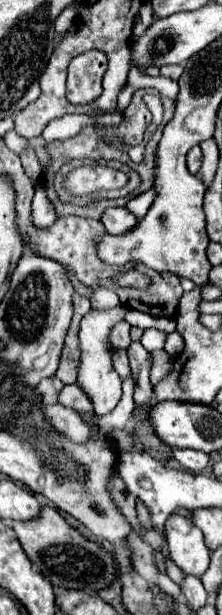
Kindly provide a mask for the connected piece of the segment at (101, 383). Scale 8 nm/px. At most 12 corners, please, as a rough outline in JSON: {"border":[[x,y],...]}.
{"border":[[131,307],[89,311],[79,329],[79,385],[93,411],[107,415],[121,399],[107,329],[176,331],[175,319]]}

